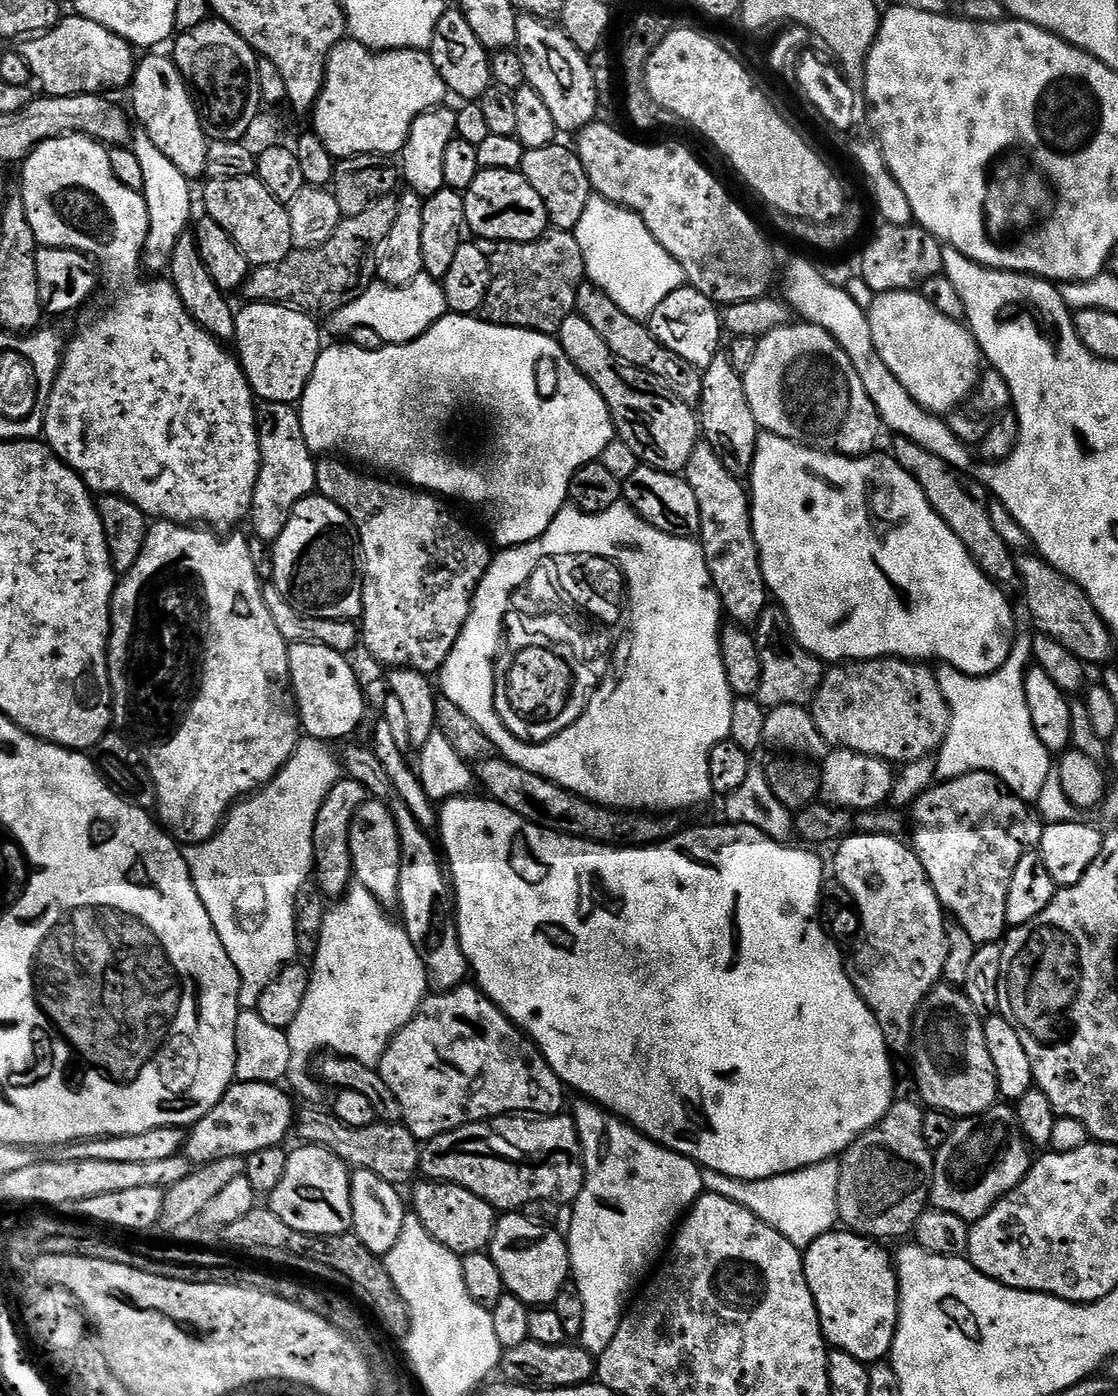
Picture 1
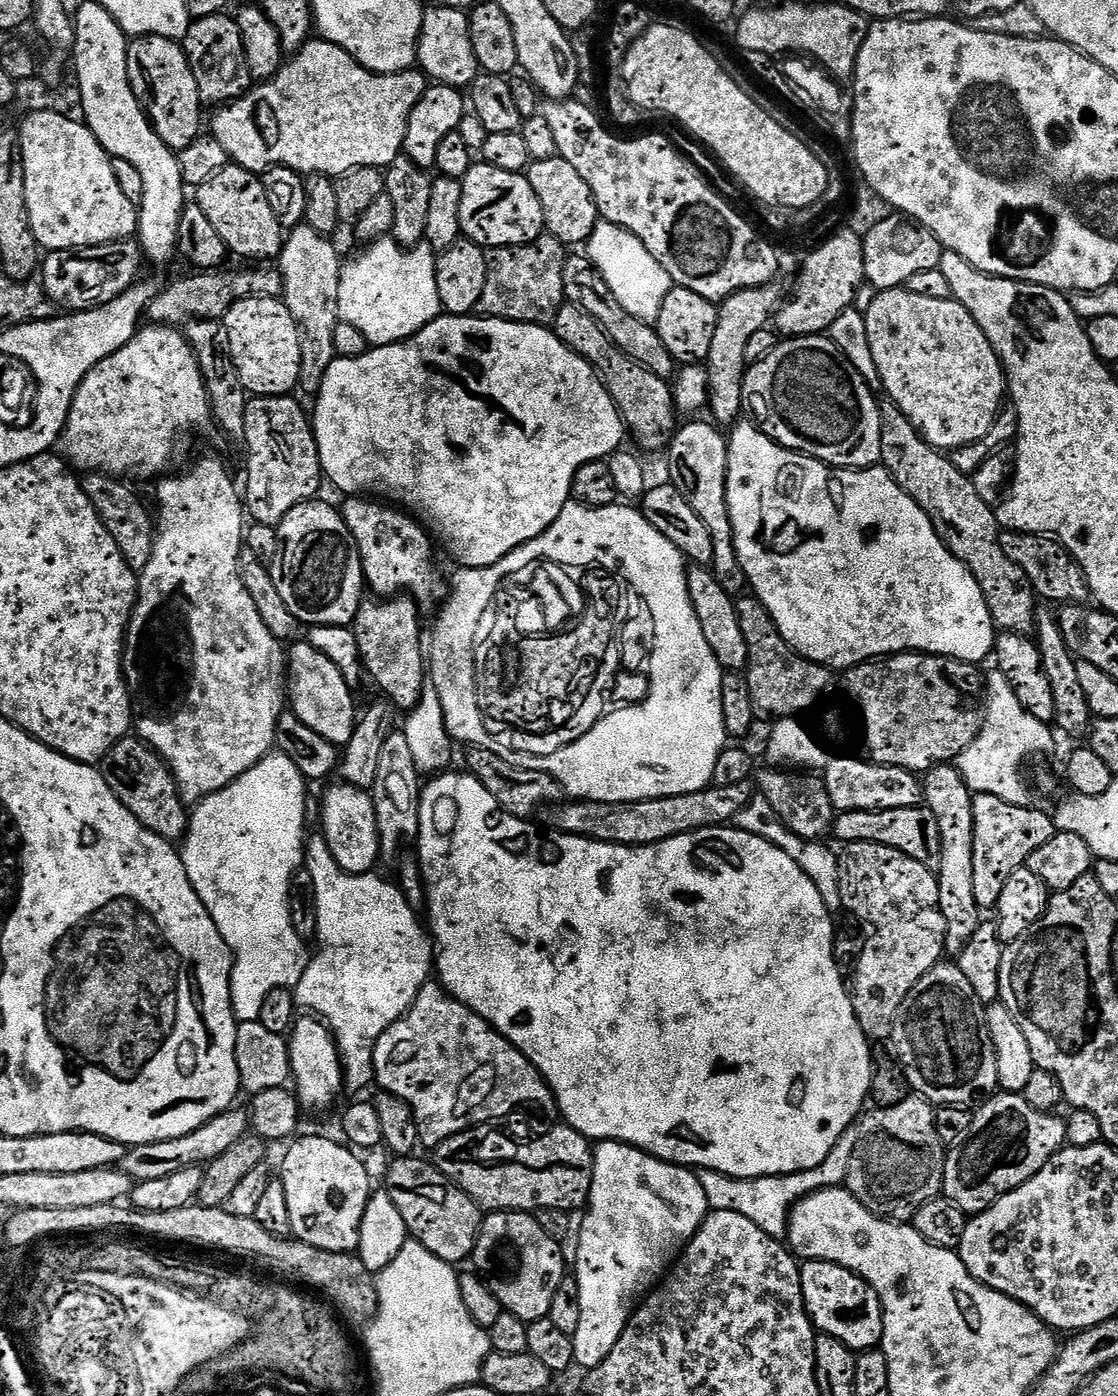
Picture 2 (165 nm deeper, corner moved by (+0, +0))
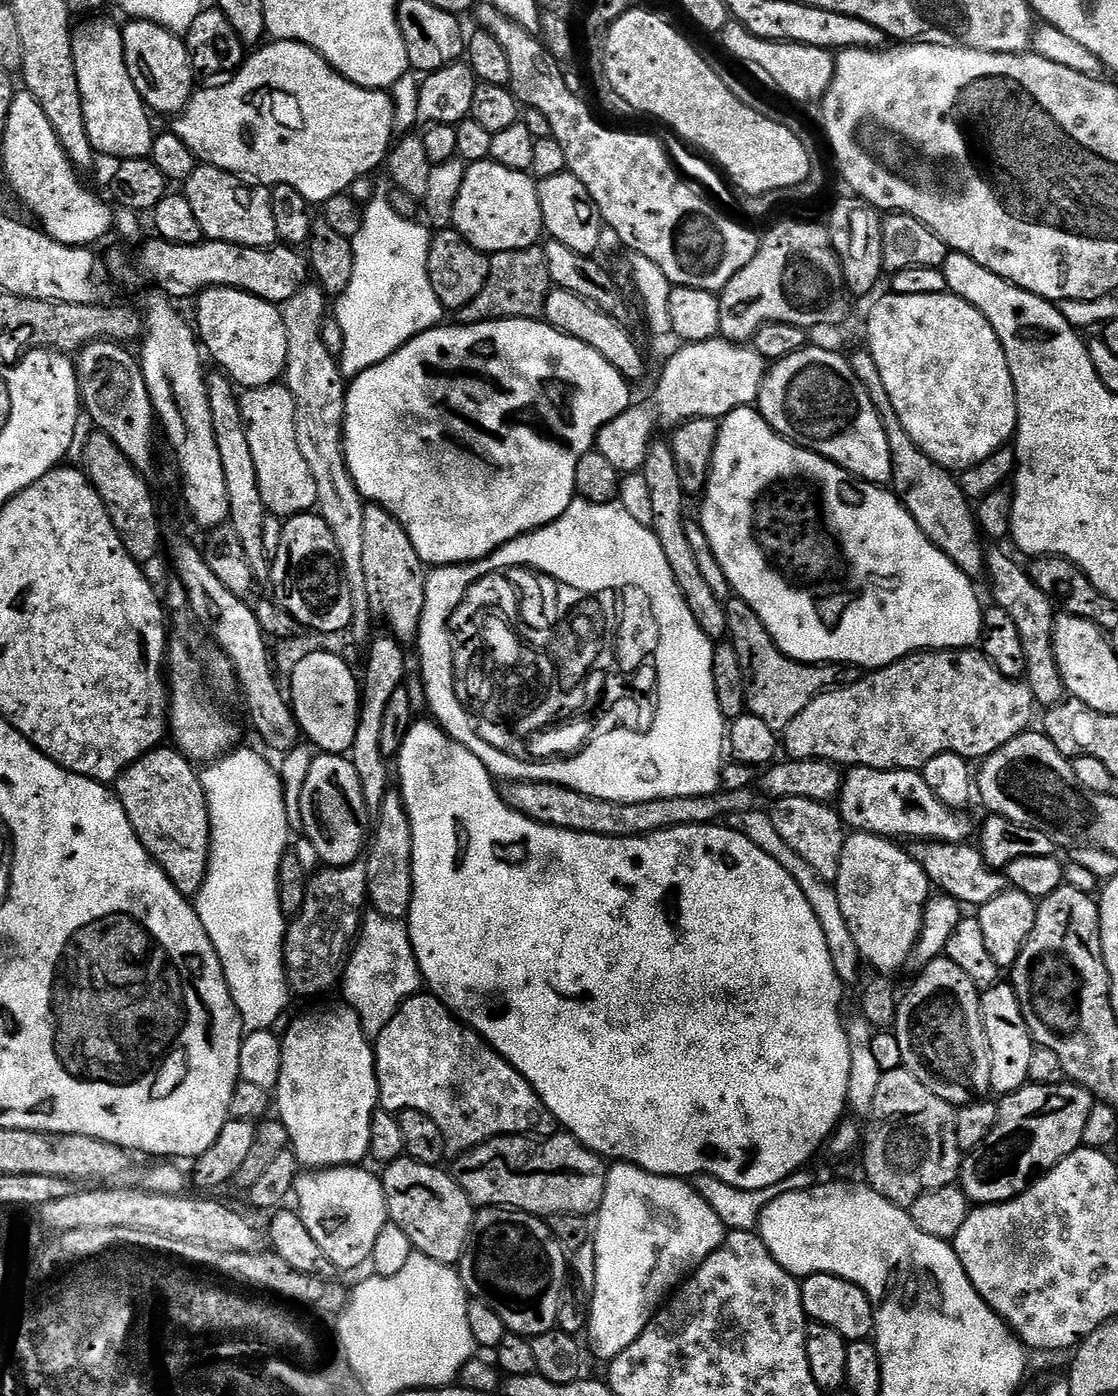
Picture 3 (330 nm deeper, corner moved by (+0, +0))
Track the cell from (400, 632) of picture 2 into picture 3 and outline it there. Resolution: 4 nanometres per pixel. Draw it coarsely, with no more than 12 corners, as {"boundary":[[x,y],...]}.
{"boundary":[[365,503],[362,574],[373,617],[420,633],[426,566],[410,534]]}

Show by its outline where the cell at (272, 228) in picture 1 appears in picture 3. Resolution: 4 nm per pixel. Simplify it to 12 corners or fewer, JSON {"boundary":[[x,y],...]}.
{"boundary":[[201,163],[183,181],[207,239],[277,243],[272,193]]}

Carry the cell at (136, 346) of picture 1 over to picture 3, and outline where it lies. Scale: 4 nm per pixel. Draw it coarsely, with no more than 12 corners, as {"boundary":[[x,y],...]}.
{"boundary":[[26,90],[6,122],[4,172],[47,236],[96,246],[114,208],[80,181]]}

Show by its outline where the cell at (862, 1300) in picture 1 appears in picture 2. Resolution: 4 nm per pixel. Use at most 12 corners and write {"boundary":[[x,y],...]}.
{"boundary":[[805,1260],[800,1285],[817,1333],[859,1354],[880,1347],[878,1294],[840,1264]]}

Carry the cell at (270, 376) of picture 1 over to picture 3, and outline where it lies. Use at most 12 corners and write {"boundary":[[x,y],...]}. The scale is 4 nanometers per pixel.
{"boundary":[[237,288],[199,293],[199,343],[233,385],[283,377],[277,305]]}

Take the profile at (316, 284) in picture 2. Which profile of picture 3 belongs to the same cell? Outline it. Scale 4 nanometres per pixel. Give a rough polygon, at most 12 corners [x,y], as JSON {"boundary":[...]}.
{"boundary":[[309,282],[283,304],[282,380],[298,450],[318,485],[352,599],[352,640],[374,617],[364,592],[365,501],[344,457],[346,377]]}

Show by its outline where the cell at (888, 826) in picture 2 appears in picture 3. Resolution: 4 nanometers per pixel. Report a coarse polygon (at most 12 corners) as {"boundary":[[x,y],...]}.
{"boundary":[[921,840],[910,851],[931,887],[961,906],[1006,891],[975,843]]}

